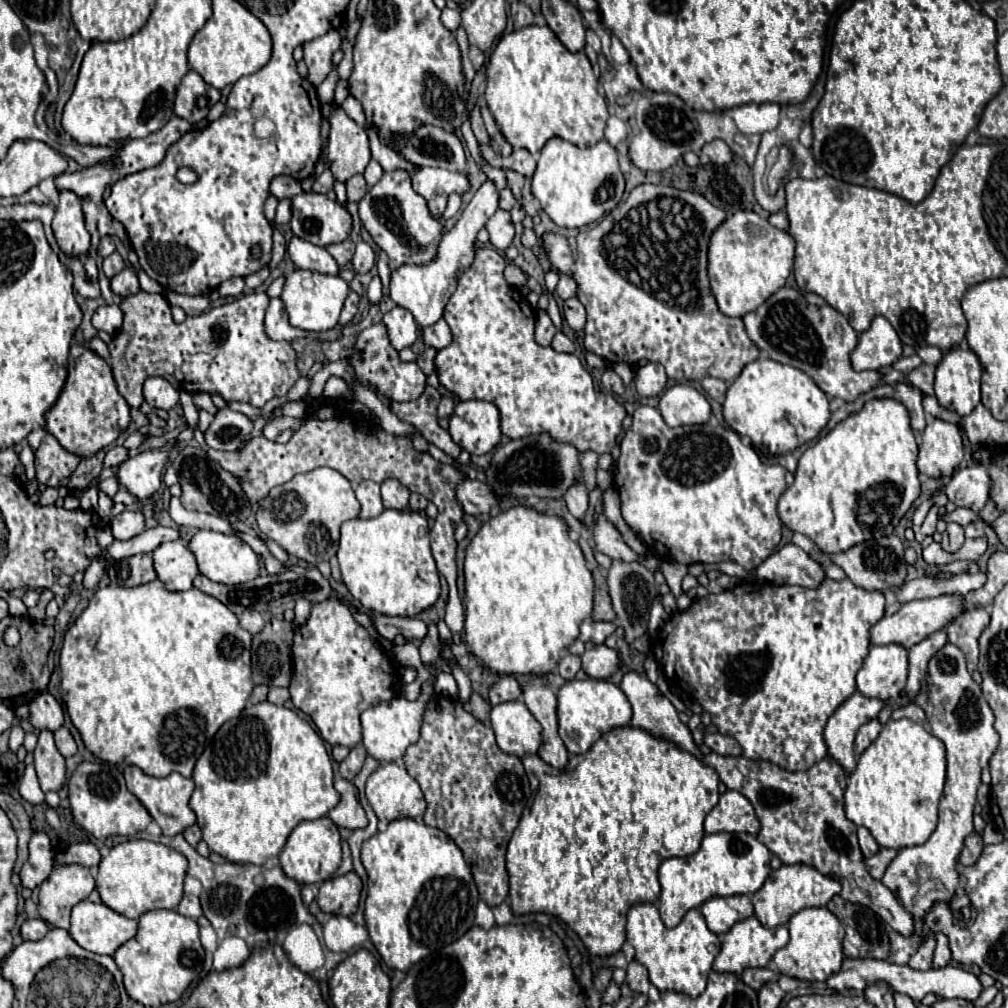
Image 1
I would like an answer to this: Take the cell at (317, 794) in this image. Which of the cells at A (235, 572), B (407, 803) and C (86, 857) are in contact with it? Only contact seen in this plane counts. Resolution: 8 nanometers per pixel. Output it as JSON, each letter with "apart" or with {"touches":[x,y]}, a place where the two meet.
{"A":"apart","B":"apart","C":"apart"}

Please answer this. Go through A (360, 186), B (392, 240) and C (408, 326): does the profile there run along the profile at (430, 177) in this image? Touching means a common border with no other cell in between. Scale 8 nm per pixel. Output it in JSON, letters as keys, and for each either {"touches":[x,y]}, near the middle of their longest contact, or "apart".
{"A":"apart","B":{"touches":[423,199]},"C":"apart"}

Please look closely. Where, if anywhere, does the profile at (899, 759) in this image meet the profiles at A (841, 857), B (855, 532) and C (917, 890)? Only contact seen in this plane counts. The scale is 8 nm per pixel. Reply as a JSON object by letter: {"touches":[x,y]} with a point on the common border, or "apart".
{"A":{"touches":[843,804]},"B":"apart","C":{"touches":[942,793]}}

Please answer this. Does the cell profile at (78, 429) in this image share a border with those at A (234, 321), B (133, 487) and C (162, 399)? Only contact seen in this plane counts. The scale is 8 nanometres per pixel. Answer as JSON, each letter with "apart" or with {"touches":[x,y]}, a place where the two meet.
{"A":{"touches":[116,384]},"B":"apart","C":"apart"}

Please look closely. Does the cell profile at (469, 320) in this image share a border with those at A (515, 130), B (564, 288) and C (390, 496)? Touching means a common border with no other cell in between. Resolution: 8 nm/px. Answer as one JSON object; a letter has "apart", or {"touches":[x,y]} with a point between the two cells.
{"A":"apart","B":"apart","C":"apart"}

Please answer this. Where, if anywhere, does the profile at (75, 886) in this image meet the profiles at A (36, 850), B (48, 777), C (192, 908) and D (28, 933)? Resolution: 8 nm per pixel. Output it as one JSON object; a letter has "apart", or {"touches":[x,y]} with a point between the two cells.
{"A":{"touches":[45,878]},"B":"apart","C":"apart","D":{"touches":[45,921]}}

